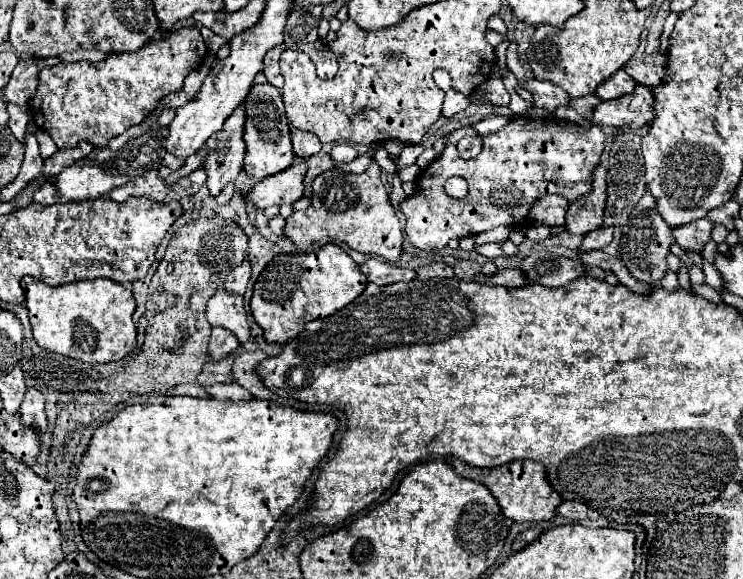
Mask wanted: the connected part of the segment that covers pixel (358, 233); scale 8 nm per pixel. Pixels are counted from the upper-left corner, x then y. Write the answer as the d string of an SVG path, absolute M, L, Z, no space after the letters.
M377 165L361 175L347 173L347 177L343 175L343 179L335 179L335 175L331 173L319 175L313 181L311 207L287 217L285 235L301 249L309 249L315 243L325 241L327 237L329 241L337 241L359 253L383 257L385 261L399 261L403 245L401 225L393 211L389 193L379 179Z

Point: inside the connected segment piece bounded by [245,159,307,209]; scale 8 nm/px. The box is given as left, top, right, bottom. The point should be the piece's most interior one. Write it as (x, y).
(286, 187)

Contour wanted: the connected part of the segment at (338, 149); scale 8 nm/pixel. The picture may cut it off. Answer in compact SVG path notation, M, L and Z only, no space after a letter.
M337 143L331 147L331 159L341 165L341 163L351 163L355 157L357 157L357 149L353 145L347 145L347 143Z

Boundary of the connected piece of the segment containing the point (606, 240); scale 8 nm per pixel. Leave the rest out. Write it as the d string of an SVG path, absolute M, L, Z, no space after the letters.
M603 227L603 229L597 229L593 233L587 233L583 237L583 243L579 245L579 251L589 253L589 251L595 251L595 249L603 249L605 245L611 243L611 235L613 235L611 227Z

